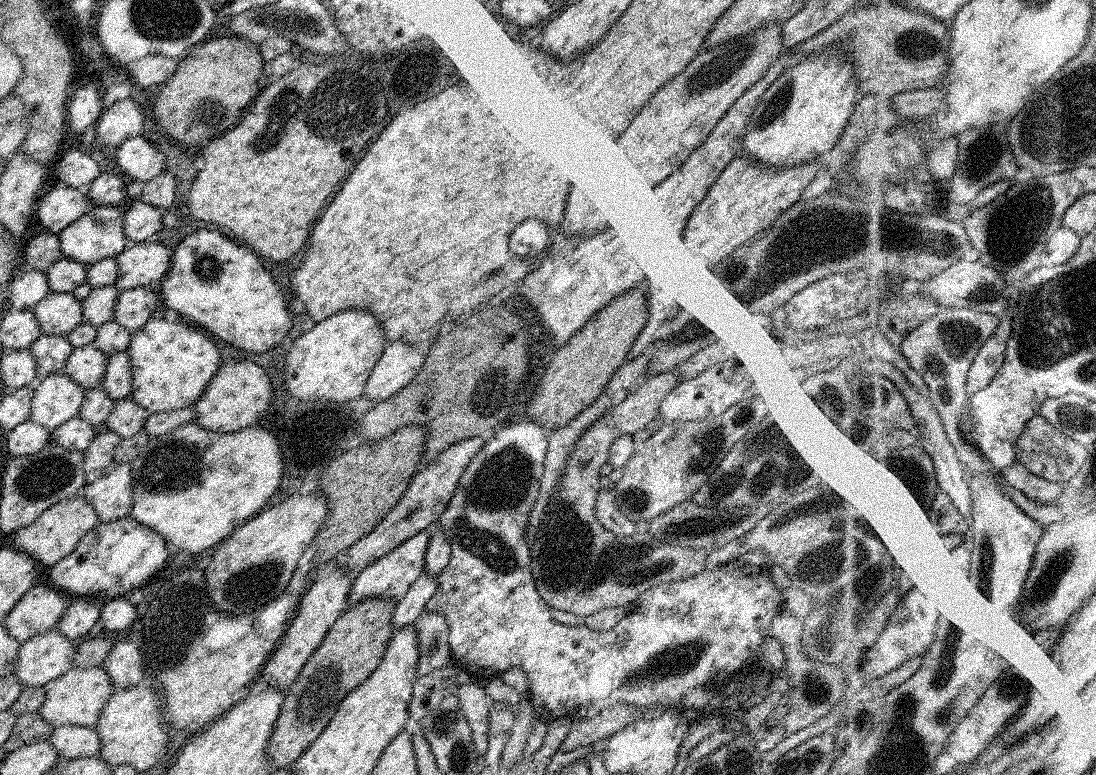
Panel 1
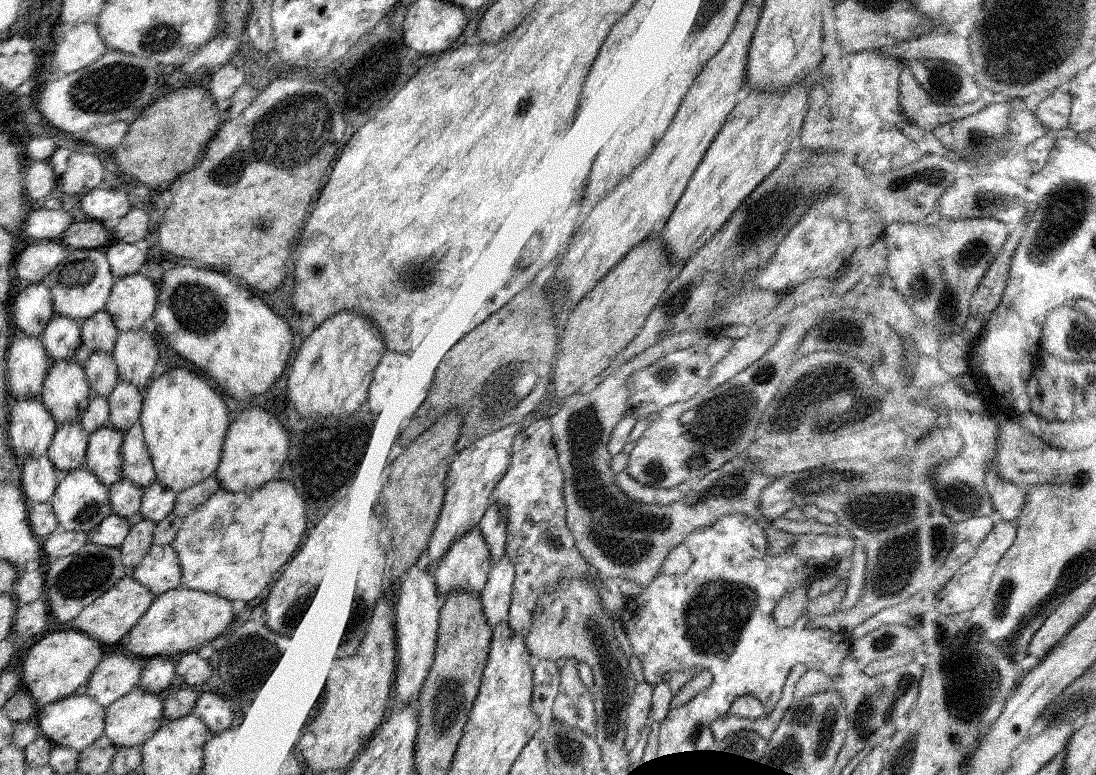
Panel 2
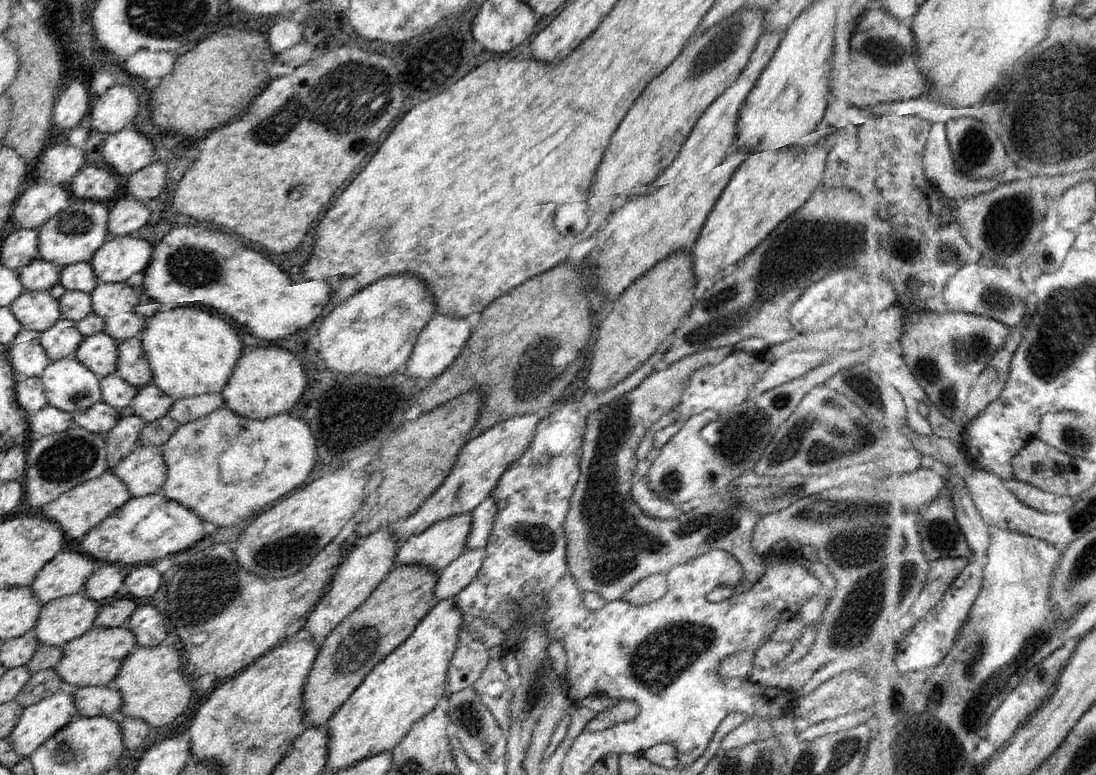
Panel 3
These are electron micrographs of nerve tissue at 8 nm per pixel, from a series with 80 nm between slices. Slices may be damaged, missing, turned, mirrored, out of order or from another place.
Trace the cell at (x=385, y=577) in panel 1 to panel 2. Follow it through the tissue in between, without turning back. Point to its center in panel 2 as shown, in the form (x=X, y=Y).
(x=467, y=567)

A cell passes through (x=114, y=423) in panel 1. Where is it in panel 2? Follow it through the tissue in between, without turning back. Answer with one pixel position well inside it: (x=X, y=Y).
(x=157, y=503)

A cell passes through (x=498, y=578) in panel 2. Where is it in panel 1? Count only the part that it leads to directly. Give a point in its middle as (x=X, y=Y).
(x=407, y=611)

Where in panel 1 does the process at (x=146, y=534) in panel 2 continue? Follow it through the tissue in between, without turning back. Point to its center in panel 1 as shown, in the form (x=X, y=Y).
(x=100, y=453)

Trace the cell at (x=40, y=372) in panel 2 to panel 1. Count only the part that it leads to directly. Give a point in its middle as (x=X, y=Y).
(x=29, y=287)

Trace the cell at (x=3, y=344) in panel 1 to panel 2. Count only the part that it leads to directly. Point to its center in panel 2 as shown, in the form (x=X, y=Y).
(x=29, y=430)

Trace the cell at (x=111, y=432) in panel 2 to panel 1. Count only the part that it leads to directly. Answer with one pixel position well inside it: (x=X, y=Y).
(x=86, y=366)

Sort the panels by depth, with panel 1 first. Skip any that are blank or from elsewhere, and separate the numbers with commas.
1, 3, 2

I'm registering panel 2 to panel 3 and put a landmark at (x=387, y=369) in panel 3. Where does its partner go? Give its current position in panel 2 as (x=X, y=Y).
(x=347, y=417)

